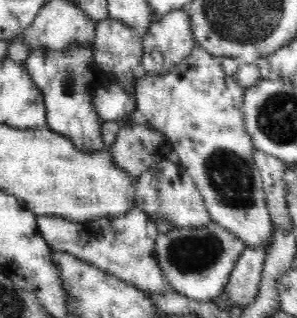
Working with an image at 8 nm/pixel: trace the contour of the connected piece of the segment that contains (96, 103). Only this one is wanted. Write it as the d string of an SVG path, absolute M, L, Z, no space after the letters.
M105 84L94 90L93 106L102 122L125 119L136 114L135 100L121 84Z

